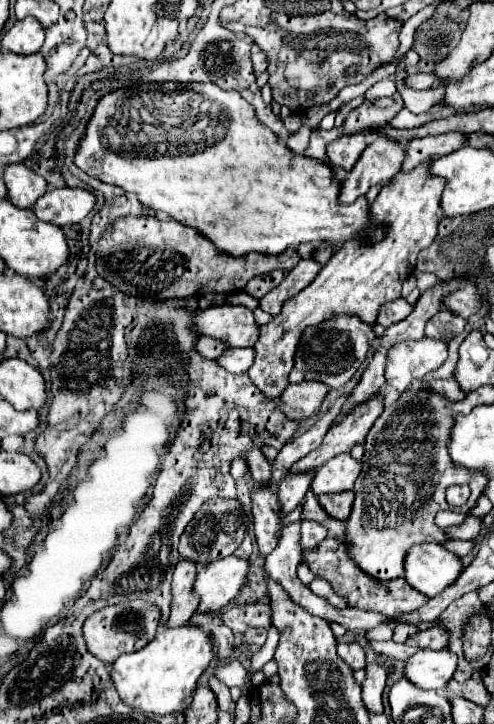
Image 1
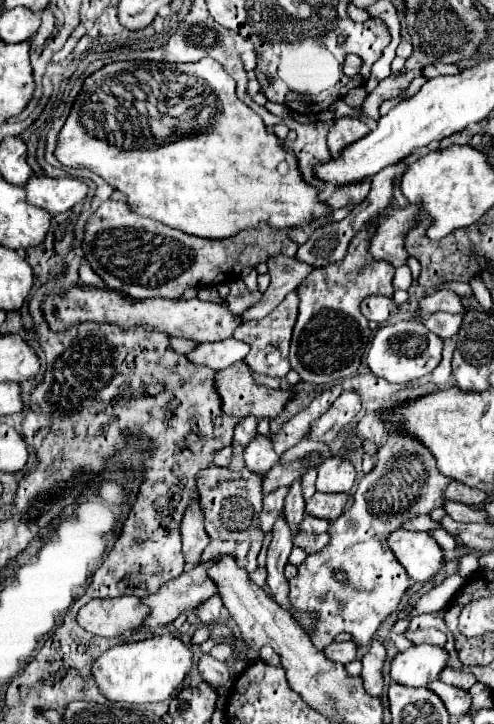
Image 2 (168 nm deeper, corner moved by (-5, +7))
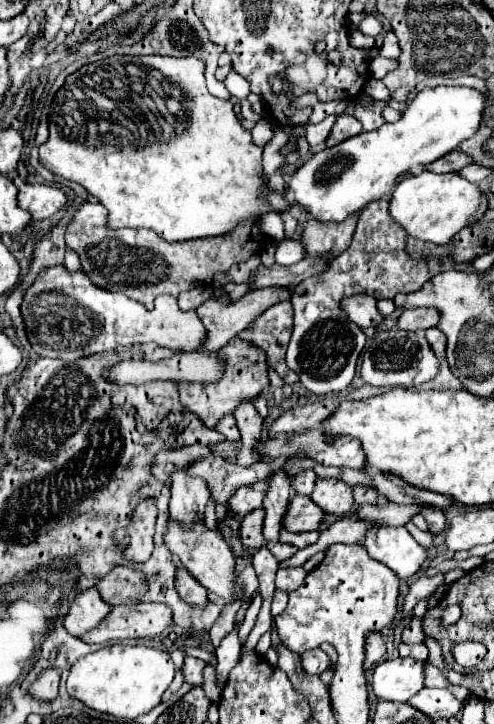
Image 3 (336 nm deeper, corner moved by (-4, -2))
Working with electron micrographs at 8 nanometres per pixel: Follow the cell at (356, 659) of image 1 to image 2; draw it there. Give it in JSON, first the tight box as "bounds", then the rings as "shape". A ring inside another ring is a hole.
{"bounds":[322,640,358,664],"shape":[[[348,640],[348,642],[332,642],[322,652],[324,652],[324,656],[328,660],[340,662],[340,664],[348,664],[350,660],[358,658],[358,648],[356,648],[356,644],[352,640]]]}

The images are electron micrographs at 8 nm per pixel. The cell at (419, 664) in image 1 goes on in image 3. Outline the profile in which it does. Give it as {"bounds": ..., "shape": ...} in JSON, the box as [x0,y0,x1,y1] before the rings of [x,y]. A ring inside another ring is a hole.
{"bounds":[373,657,425,701],"shape":[[[397,657],[379,663],[373,671],[373,691],[383,701],[409,701],[425,685],[423,663]]]}

